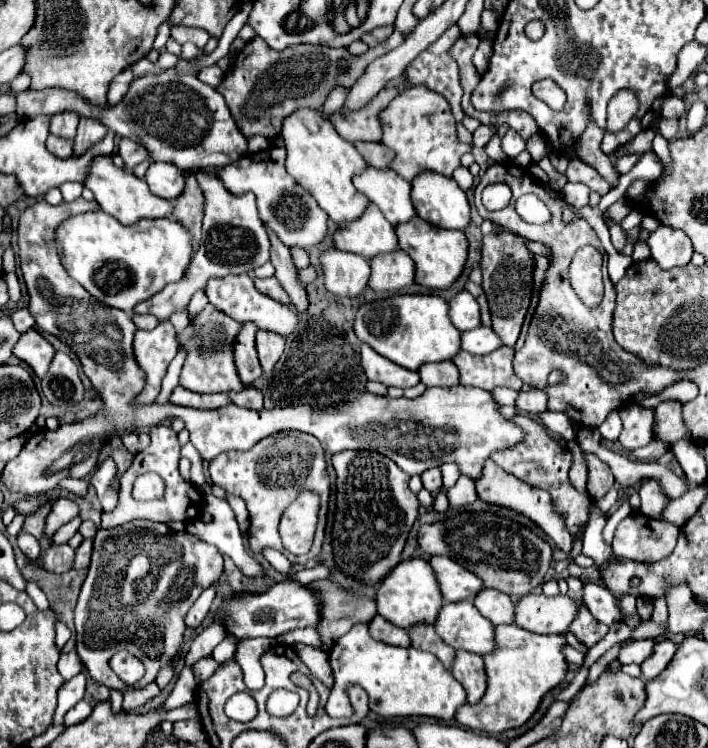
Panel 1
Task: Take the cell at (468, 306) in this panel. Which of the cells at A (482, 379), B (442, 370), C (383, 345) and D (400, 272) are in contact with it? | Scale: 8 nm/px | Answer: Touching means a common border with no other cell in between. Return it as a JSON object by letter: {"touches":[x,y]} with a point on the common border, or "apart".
{"A":"apart","B":"apart","C":{"touches":[450,318]},"D":"apart"}

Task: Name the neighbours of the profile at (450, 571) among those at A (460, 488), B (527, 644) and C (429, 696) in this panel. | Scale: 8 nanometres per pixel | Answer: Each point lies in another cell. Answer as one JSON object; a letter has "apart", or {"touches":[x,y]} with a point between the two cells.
{"A":"apart","B":"apart","C":"apart"}

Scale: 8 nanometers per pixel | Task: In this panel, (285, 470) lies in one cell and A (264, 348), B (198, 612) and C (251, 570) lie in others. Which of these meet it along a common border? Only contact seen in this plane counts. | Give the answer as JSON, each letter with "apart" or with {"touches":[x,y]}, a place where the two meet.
{"A":"apart","B":"apart","C":{"touches":[247,545]}}

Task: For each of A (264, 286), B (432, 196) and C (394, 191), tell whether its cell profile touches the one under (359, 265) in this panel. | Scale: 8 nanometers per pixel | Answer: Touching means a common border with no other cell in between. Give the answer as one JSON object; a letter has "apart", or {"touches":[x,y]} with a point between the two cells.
{"A":"apart","B":"apart","C":"apart"}

